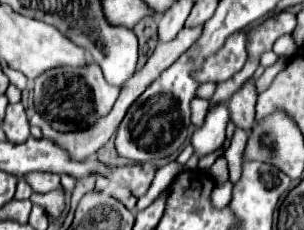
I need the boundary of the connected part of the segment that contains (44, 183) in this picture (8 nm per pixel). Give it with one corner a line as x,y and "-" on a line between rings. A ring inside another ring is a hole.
32,171
32,173
26,173
24,179
36,193
48,193
48,191
60,187
60,175
54,175
54,173

